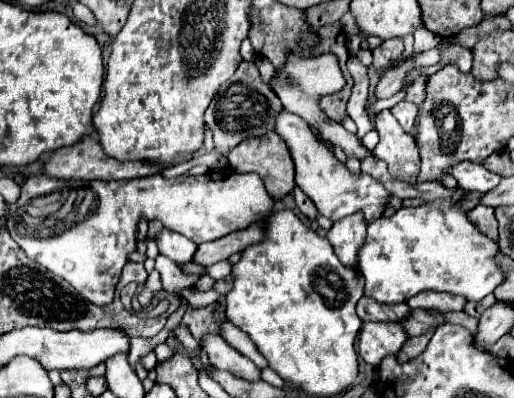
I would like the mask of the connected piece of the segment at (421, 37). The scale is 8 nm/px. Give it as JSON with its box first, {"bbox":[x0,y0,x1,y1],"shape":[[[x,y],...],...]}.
{"bbox":[409,28,439,58],"shape":[[[417,28],[413,32],[413,38],[415,38],[415,46],[413,46],[413,52],[411,52],[409,58],[413,58],[415,54],[423,54],[423,52],[427,52],[427,50],[431,50],[439,44],[437,36],[429,34],[429,30],[425,30],[425,28]]]}

